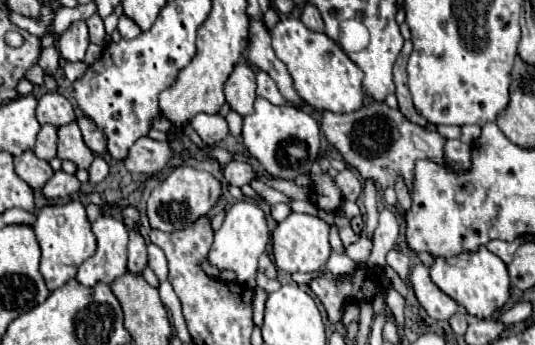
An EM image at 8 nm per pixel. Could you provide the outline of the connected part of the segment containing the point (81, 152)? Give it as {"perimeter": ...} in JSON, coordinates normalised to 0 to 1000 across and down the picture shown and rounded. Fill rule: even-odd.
{"perimeter":[[[142,354],[108,371],[108,458],[138,470],[146,481],[146,499],[168,487],[168,475],[176,464],[176,446],[157,417]]]}

